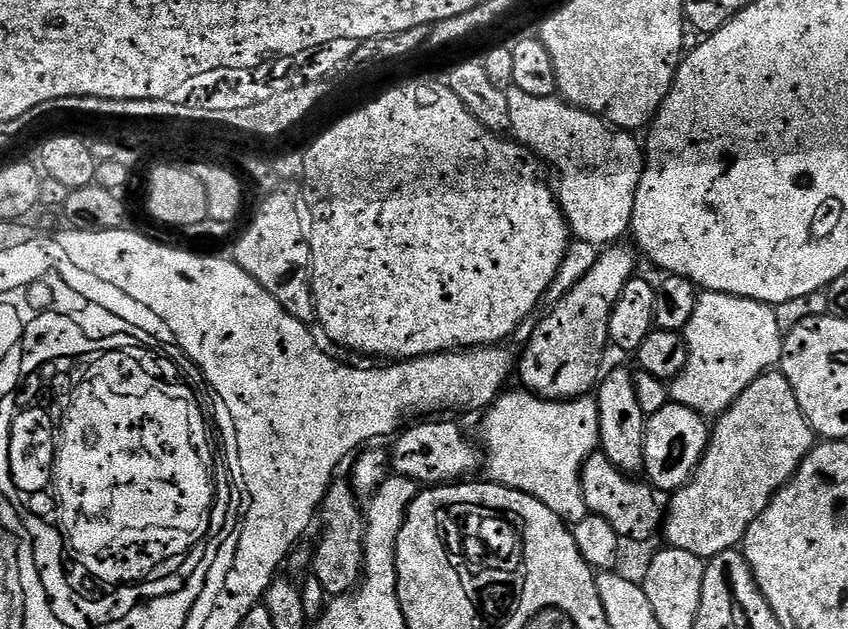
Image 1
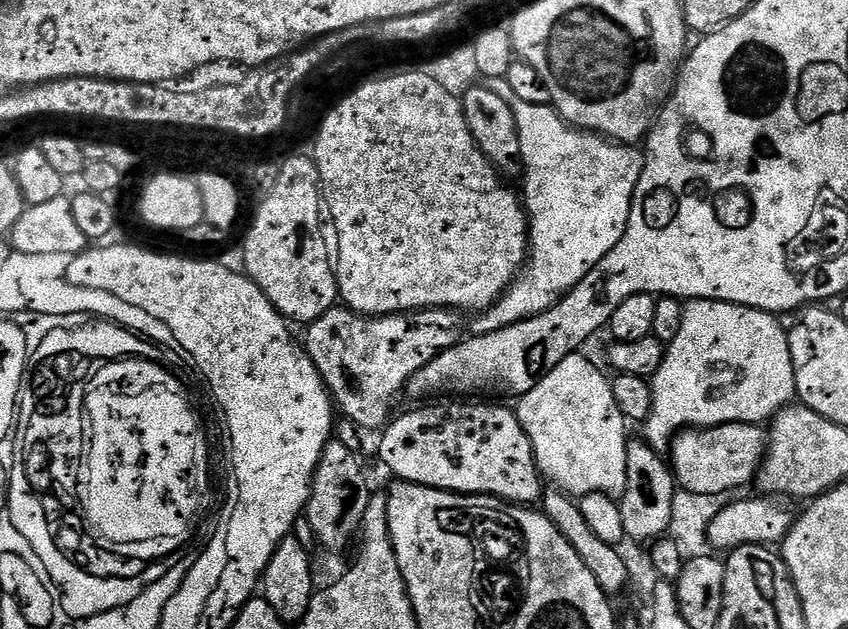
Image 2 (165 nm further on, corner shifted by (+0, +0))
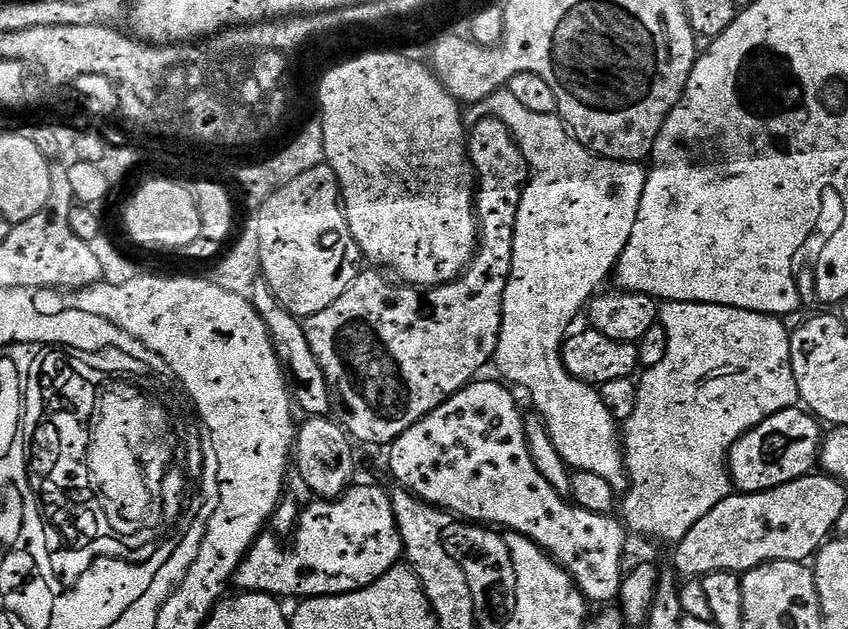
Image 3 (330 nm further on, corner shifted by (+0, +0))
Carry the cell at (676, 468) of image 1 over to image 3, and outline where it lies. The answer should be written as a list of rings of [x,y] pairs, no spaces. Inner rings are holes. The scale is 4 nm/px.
[[[803,407],[787,408],[770,418],[763,420],[756,428],[751,428],[745,436],[728,451],[728,471],[732,474],[732,483],[741,493],[765,492],[774,486],[782,486],[786,482],[794,482],[798,478],[809,475],[817,467],[822,443],[821,421]]]

